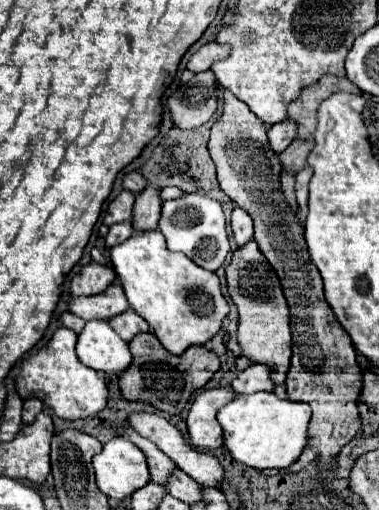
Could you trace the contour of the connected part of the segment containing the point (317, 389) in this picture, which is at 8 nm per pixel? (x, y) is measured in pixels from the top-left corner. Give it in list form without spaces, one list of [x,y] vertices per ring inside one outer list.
[[[225,91],[223,101],[223,115],[211,127],[209,153],[215,161],[221,189],[233,203],[251,215],[255,223],[255,241],[281,279],[293,333],[293,357],[285,385],[289,399],[305,401],[313,409],[309,423],[309,447],[317,449],[321,469],[327,471],[339,449],[349,443],[361,427],[357,399],[363,385],[363,371],[357,363],[353,341],[325,301],[319,269],[311,261],[305,243],[305,223],[287,205],[281,191],[281,161],[269,147],[265,123],[233,93]]]

